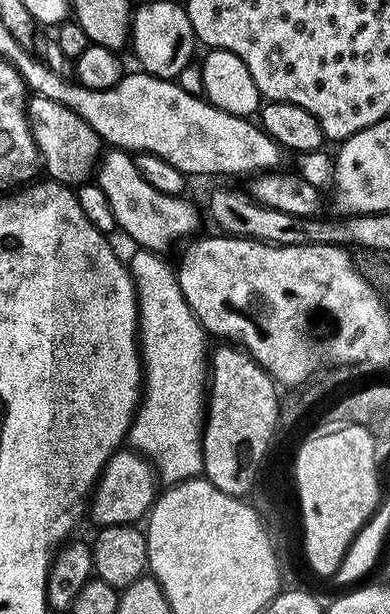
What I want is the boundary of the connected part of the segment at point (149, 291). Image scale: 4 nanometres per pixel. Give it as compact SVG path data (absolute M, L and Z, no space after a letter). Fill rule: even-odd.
M148 250L134 251L133 257L128 257L127 267L130 276L133 277L133 287L137 289L137 335L139 337L139 351L141 354L141 362L143 365L143 391L137 406L137 411L133 413L133 423L130 424L127 433L127 440L132 451L141 453L150 464L153 465L156 475L160 477L166 485L172 486L179 484L183 480L196 477L202 471L201 462L201 433L203 431L203 415L207 406L207 348L205 352L205 340L207 341L207 333L201 327L201 323L195 318L195 314L191 310L191 306L187 306L187 302L183 298L183 290L179 290L179 282L177 281L176 271L172 267L168 268L164 264L162 257L158 253Z

